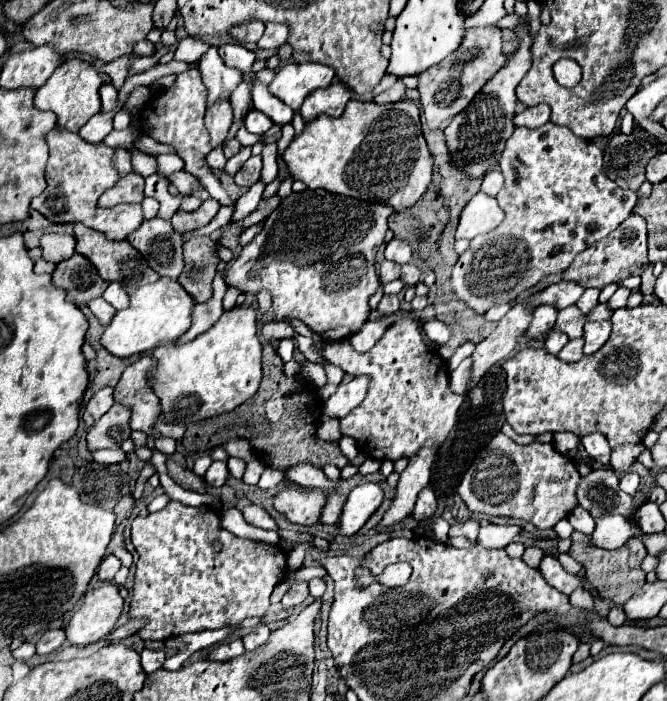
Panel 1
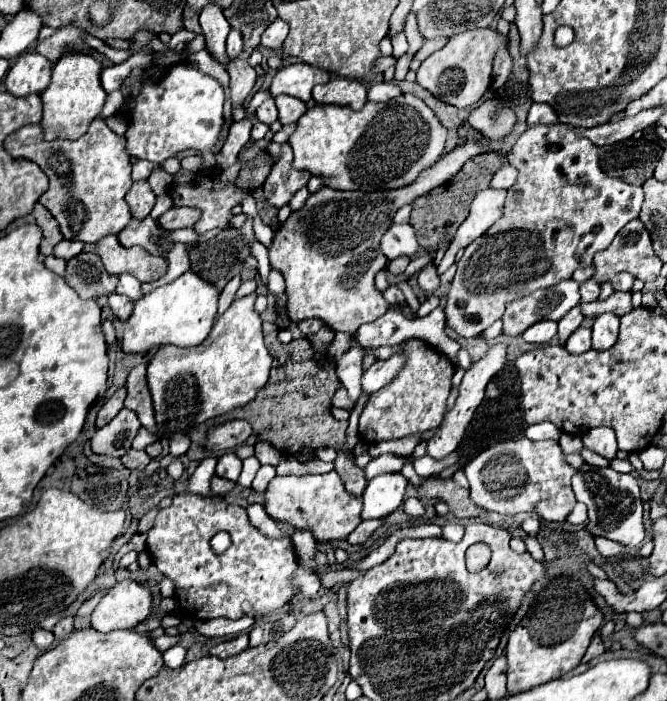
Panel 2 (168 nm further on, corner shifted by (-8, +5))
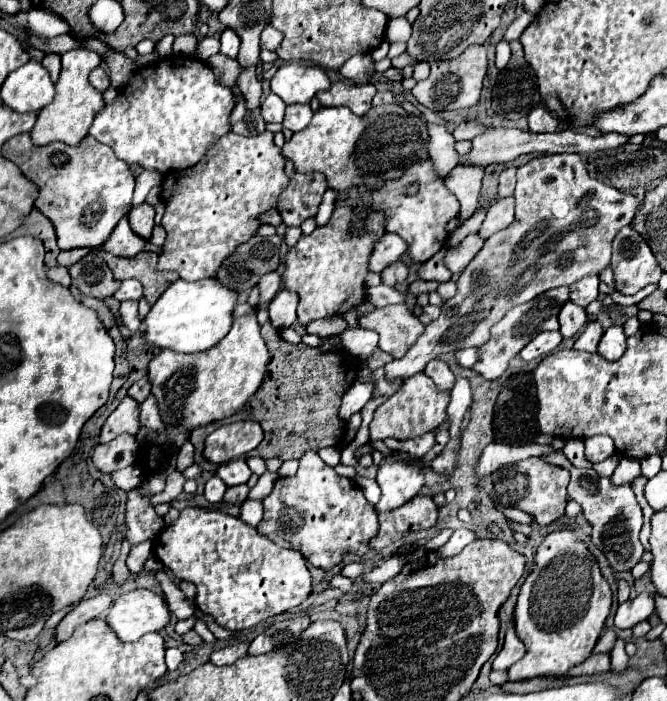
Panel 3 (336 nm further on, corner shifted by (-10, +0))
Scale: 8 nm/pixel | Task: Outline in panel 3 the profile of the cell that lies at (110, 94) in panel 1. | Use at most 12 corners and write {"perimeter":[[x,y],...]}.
{"perimeter":[[103,68],[89,74],[89,82],[97,90],[109,88],[109,78]]}

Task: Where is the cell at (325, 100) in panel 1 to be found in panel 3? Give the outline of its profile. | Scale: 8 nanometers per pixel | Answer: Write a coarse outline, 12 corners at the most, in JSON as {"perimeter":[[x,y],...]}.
{"perimeter":[[335,82],[317,94],[321,106],[347,106],[363,116],[375,96],[373,84]]}

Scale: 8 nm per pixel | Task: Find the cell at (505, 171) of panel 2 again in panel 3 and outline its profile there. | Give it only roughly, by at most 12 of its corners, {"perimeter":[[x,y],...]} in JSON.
{"perimeter":[[515,168],[503,170],[499,178],[499,198],[515,190]]}

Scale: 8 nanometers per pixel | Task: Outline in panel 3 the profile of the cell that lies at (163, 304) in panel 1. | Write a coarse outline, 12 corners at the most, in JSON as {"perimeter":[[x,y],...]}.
{"perimeter":[[177,280],[151,306],[143,340],[183,354],[227,336],[237,292]]}

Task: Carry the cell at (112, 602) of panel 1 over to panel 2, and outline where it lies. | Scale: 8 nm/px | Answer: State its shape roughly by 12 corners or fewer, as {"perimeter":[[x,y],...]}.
{"perimeter":[[115,583],[91,613],[101,633],[131,629],[151,613],[151,591]]}

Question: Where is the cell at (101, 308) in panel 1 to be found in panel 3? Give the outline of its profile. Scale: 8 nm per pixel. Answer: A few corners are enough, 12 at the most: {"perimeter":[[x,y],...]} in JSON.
{"perimeter":[[137,300],[121,302],[119,314],[131,332],[139,330]]}

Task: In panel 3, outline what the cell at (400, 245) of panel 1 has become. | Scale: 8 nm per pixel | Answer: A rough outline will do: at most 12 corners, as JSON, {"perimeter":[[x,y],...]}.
{"perimeter":[[383,234],[369,256],[369,270],[381,272],[407,252],[397,234]]}

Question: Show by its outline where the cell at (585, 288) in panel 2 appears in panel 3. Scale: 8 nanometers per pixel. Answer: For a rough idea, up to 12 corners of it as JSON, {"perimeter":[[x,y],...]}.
{"perimeter":[[585,276],[569,288],[581,308],[597,298],[599,276]]}

